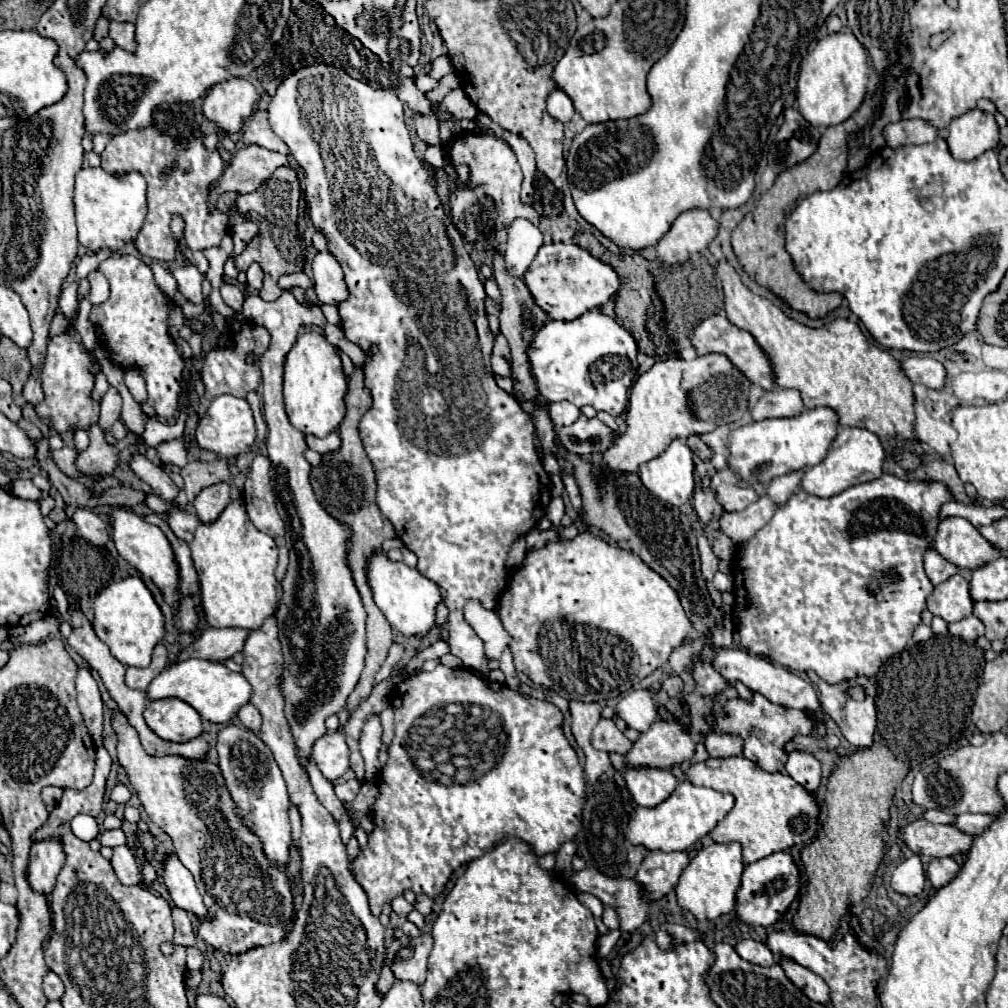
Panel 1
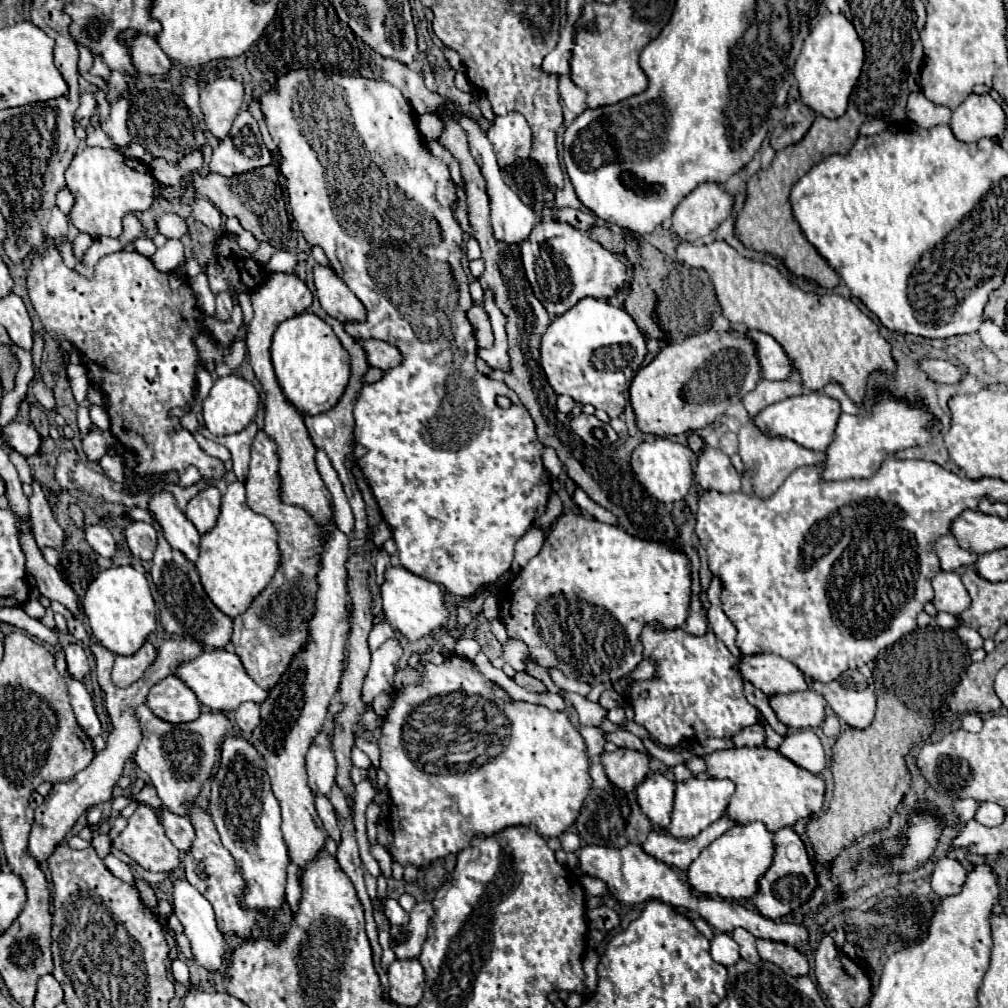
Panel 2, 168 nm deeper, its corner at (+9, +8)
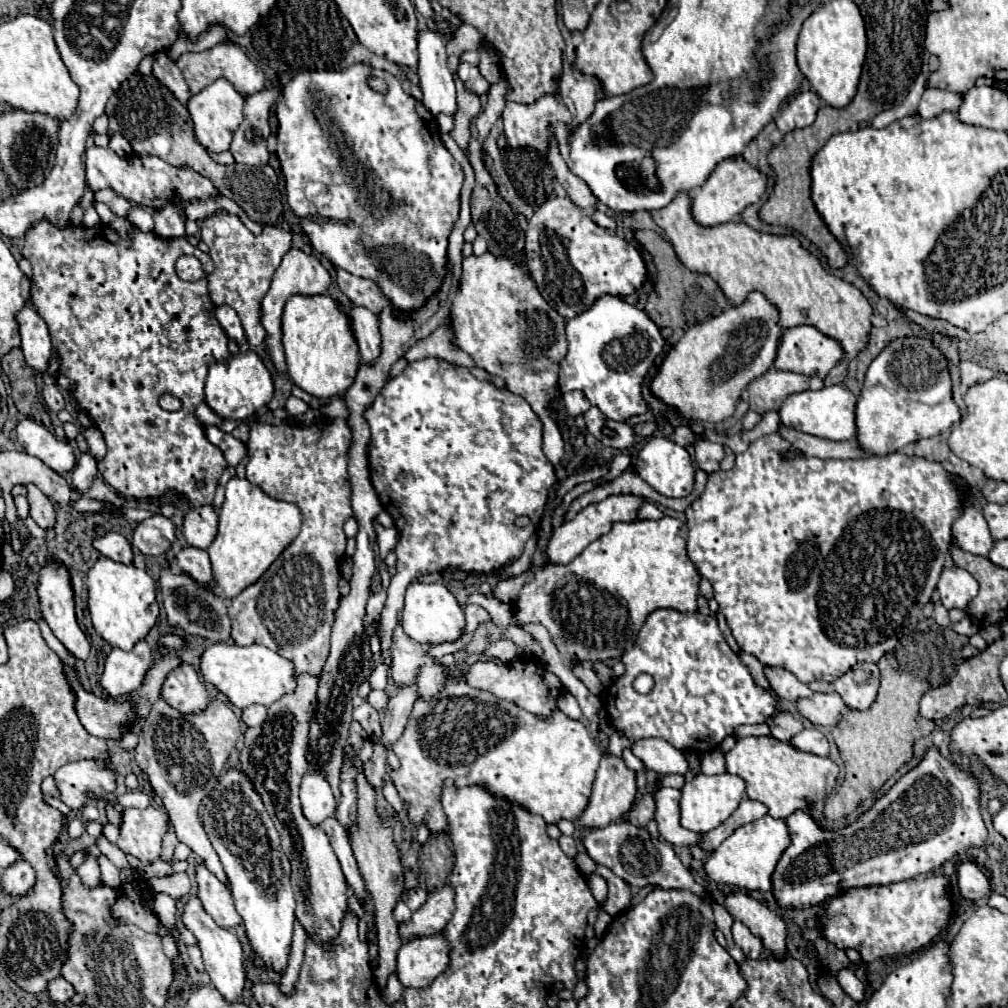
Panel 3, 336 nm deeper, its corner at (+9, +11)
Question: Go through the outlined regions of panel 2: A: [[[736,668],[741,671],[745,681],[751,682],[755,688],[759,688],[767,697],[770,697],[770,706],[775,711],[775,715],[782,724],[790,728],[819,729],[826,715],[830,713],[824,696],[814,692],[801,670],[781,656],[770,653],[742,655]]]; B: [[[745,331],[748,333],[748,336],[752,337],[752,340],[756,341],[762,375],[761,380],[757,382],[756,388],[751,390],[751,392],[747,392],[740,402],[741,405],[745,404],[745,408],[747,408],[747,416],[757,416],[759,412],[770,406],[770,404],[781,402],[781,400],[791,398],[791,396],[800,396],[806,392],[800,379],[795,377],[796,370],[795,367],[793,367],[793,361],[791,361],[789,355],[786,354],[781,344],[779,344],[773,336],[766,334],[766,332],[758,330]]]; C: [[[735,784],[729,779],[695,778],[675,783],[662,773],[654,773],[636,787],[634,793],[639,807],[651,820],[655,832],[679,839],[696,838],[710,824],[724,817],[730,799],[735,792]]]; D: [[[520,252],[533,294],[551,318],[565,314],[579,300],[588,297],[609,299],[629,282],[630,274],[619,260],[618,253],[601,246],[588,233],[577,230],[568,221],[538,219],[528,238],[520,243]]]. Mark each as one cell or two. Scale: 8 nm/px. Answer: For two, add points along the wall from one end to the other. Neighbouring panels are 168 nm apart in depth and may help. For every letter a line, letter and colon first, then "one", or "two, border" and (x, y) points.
A: two, border (810, 688), (775, 694), (770, 697)
B: two, border (762, 377), (771, 380), (795, 377)
C: two, border (676, 783), (670, 820), (663, 828), (654, 827)
D: one

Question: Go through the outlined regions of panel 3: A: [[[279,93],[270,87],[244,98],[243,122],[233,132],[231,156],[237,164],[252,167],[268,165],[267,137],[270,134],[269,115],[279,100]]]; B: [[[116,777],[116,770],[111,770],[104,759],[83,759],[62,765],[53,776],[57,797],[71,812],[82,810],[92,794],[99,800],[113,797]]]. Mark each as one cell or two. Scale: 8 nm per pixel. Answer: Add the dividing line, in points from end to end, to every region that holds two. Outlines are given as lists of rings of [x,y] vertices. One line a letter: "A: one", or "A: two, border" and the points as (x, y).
A: one
B: one

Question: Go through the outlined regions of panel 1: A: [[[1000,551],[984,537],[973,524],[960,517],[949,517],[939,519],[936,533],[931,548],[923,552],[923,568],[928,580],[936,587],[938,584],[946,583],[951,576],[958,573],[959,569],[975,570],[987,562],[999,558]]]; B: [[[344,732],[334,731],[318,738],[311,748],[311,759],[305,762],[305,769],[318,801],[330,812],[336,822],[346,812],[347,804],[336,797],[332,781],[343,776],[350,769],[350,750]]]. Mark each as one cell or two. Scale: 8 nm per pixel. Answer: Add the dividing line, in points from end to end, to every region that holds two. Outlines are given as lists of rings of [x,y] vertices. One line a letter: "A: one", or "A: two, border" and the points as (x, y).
A: two, border (931, 547), (945, 558), (959, 568)
B: two, border (311, 759), (319, 771), (331, 781)

